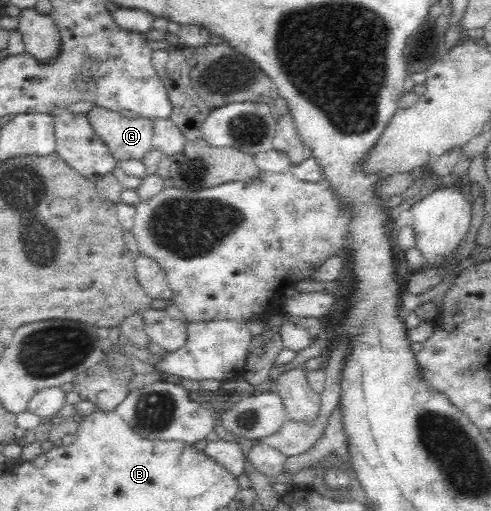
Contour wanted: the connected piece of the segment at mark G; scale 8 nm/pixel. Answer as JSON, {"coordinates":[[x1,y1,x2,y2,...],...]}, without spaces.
{"coordinates":[[98,106,87,113,92,127,108,143,110,151,119,161,142,159,153,150,154,119]]}

